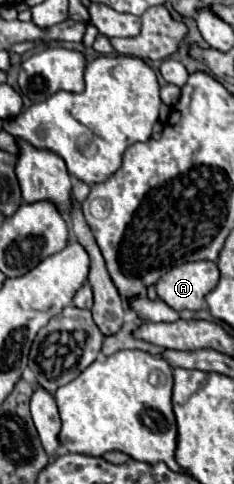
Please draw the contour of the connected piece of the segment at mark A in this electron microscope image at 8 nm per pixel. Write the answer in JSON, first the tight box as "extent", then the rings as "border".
{"extent":[156,261,218,311],"border":[[[194,261],[172,267],[156,283],[158,297],[176,311],[200,311],[204,297],[218,283],[218,267],[212,261]]]}

